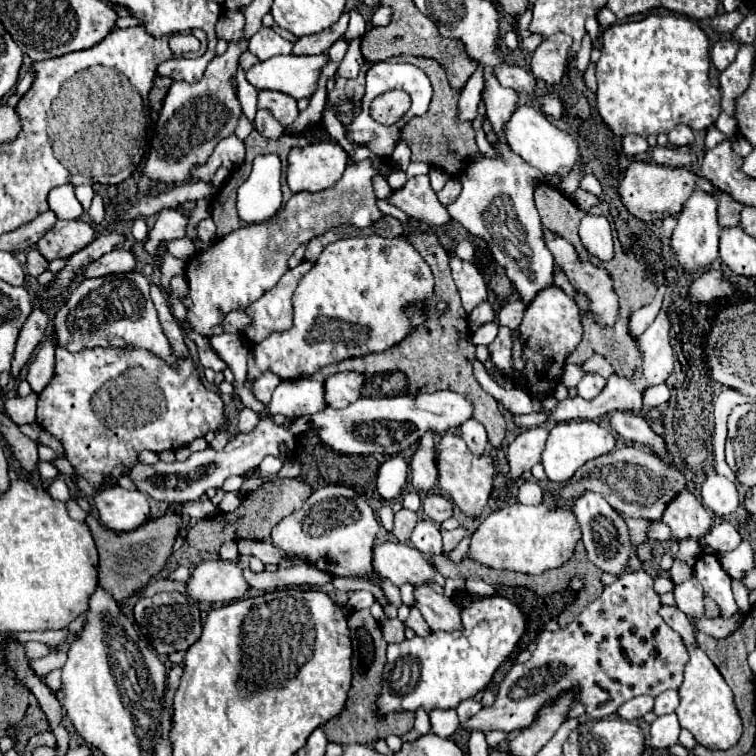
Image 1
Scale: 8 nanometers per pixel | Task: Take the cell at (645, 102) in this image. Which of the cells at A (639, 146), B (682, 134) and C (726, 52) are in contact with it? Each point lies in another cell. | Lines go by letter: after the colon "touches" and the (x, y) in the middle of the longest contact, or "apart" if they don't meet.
A: touches (635, 134)
B: touches (682, 124)
C: touches (709, 55)

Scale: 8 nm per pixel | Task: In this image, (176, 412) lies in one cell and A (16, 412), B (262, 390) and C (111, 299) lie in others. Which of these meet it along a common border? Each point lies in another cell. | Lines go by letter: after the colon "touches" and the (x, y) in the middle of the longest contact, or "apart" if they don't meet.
A: touches (35, 409)
B: apart
C: touches (137, 348)

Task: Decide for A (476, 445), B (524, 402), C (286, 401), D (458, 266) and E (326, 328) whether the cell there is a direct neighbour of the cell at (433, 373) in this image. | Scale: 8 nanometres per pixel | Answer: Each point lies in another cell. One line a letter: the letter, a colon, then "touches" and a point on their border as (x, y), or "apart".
A: touches (483, 427)
B: touches (481, 386)
C: touches (315, 380)
D: touches (454, 281)
E: touches (371, 352)

